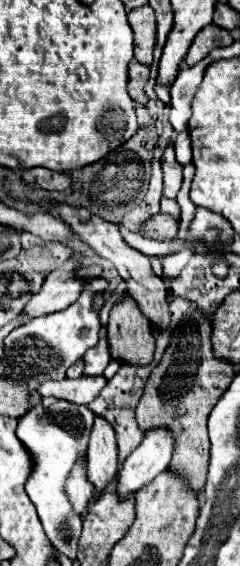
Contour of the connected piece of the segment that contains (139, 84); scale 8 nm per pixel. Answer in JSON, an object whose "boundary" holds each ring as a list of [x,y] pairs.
{"boundary":[[[136,59],[130,61],[130,65],[128,65],[128,95],[140,105],[146,105],[146,101],[148,101],[148,97],[144,93],[148,75],[150,75],[150,69],[146,65],[138,63]]]}

